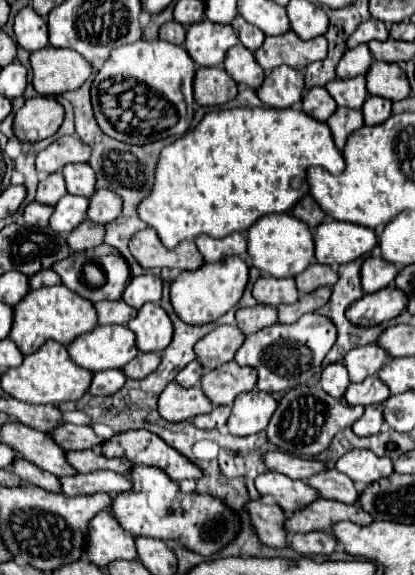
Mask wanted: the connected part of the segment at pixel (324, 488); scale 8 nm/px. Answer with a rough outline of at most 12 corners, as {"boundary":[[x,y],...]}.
{"boundary":[[338,470],[308,478],[322,498],[356,504],[360,492]]}

